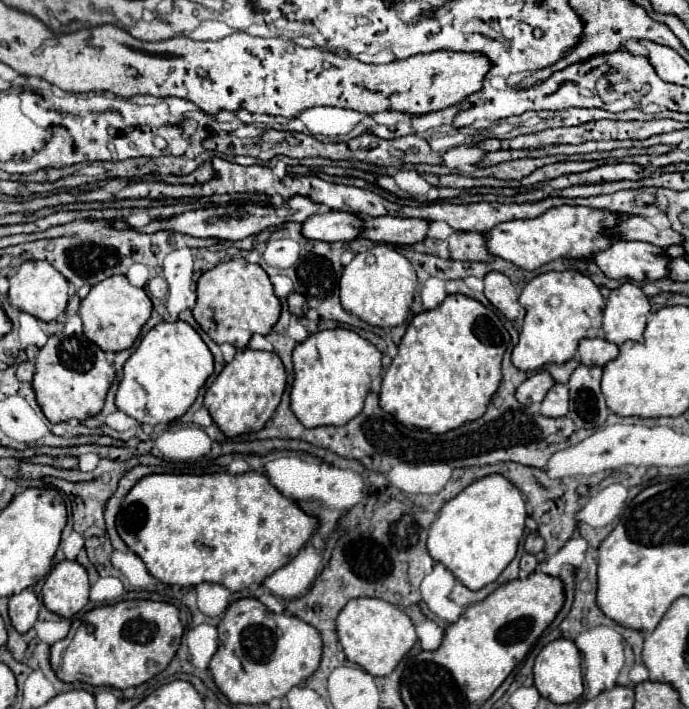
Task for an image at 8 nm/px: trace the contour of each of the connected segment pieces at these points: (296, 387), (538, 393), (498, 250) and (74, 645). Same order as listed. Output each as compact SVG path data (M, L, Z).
M348 329L310 335L304 343L296 345L292 361L296 375L290 393L290 407L308 429L320 425L344 425L354 419L364 407L372 377L382 371L382 353L370 341Z
M540 371L540 373L528 377L528 379L516 389L516 399L518 399L522 405L530 407L532 403L540 403L540 401L546 397L546 393L550 391L552 385L554 385L554 379L552 379L546 371Z
M554 207L548 209L544 215L534 219L514 219L492 227L486 235L486 249L490 255L496 255L504 261L514 263L520 269L534 271L558 257L572 257L572 259L588 259L592 253L606 249L612 241L600 233L604 225L616 225L620 221L616 213L588 209L588 207Z
M120 601L108 607L96 607L82 617L74 619L64 639L50 647L50 667L58 679L66 683L88 683L92 687L114 687L128 689L150 681L156 673L162 673L174 659L180 647L184 627L178 619L178 609L162 601Z

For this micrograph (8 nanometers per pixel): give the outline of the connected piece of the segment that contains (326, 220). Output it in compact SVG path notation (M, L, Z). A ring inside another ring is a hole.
M328 211L316 213L302 223L302 237L312 241L352 241L356 239L356 225L360 225L360 217L344 211Z

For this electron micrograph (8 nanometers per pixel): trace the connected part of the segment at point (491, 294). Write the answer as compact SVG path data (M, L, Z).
M492 271L484 277L484 295L508 319L512 321L524 319L524 307L518 303L520 289L504 273Z

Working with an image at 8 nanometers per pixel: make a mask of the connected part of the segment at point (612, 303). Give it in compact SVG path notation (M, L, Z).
M624 283L614 289L606 301L602 329L604 339L616 345L624 341L640 341L650 313L650 301L634 283Z

